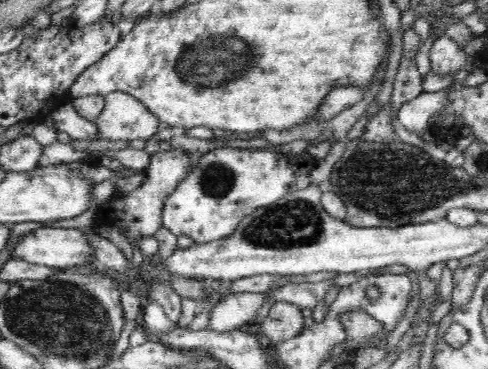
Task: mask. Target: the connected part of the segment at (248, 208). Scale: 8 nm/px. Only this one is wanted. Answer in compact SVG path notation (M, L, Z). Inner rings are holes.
M228 147L206 153L198 166L168 195L163 206L163 226L175 237L188 236L194 243L228 237L259 207L271 205L288 193L307 188L318 161L307 149L300 155Z

